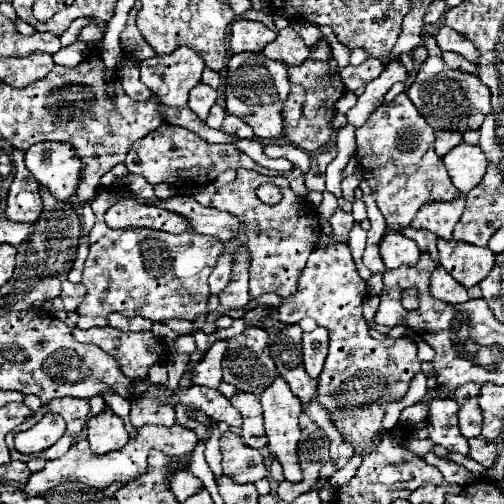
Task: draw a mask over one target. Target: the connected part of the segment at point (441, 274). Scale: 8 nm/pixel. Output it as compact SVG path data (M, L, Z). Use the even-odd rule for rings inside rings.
M436 267L430 279L430 293L434 293L436 299L456 305L456 303L464 303L468 301L468 293L464 287L458 287L458 283L454 283L454 279L450 279L450 275L446 275L446 271L442 271L442 267Z

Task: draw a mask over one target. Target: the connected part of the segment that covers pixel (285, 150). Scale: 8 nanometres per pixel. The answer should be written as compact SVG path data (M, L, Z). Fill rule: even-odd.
M264 145L264 153L268 157L284 157L284 159L288 159L292 165L302 169L302 173L308 171L310 157L302 149L298 149L294 145Z

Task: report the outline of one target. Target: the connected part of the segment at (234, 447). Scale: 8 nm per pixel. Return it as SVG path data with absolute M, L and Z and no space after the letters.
M232 431L222 433L220 437L222 451L222 469L236 483L256 483L266 477L266 465L260 451L246 447L238 435Z

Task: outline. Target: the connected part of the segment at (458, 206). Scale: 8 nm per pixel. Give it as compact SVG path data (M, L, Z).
M458 199L454 203L430 203L422 207L422 211L414 217L410 227L426 229L440 239L450 241L454 225L462 217L462 211L464 211L464 199Z

